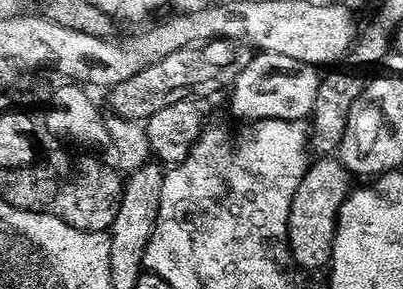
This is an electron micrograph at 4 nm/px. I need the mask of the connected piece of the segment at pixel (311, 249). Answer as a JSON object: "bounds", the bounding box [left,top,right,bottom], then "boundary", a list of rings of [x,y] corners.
{"bounds":[287,155,349,270],"boundary":[[[321,155],[308,166],[306,173],[295,191],[287,218],[292,264],[301,269],[324,270],[329,265],[329,256],[333,246],[333,236],[337,226],[337,213],[341,210],[345,196],[349,192],[349,173],[337,162],[333,155]]]}

